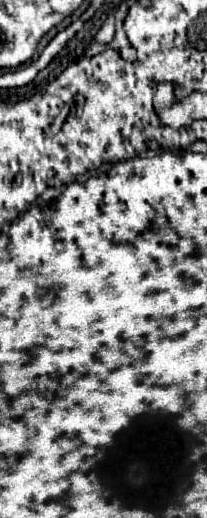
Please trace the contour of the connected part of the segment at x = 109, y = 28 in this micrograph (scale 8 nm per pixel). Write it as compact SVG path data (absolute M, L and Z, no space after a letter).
M108 16L107 19L104 21L104 25L100 27L100 31L96 33L96 41L98 43L102 43L102 45L106 45L106 43L110 43L115 36L115 21L112 16Z

